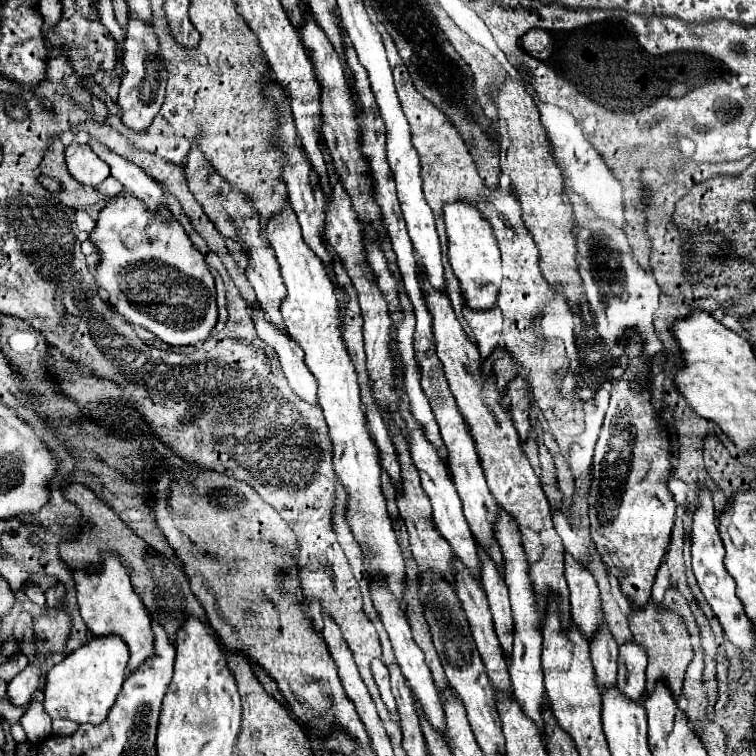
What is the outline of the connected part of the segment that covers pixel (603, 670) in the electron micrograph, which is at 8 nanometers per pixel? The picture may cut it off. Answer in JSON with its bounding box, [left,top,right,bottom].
[592,625,618,693]

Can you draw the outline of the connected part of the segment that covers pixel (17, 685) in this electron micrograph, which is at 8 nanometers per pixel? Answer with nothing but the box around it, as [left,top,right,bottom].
[8,667,40,707]

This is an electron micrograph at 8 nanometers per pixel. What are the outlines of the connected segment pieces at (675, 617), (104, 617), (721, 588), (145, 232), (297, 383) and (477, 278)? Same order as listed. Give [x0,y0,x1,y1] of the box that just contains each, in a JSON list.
[[630,601,694,699],[74,555,154,671],[690,487,754,649],[90,193,218,345],[252,311,318,405],[444,201,502,311]]

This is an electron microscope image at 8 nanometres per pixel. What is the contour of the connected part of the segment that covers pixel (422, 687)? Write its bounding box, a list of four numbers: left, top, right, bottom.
[374,595,446,739]

